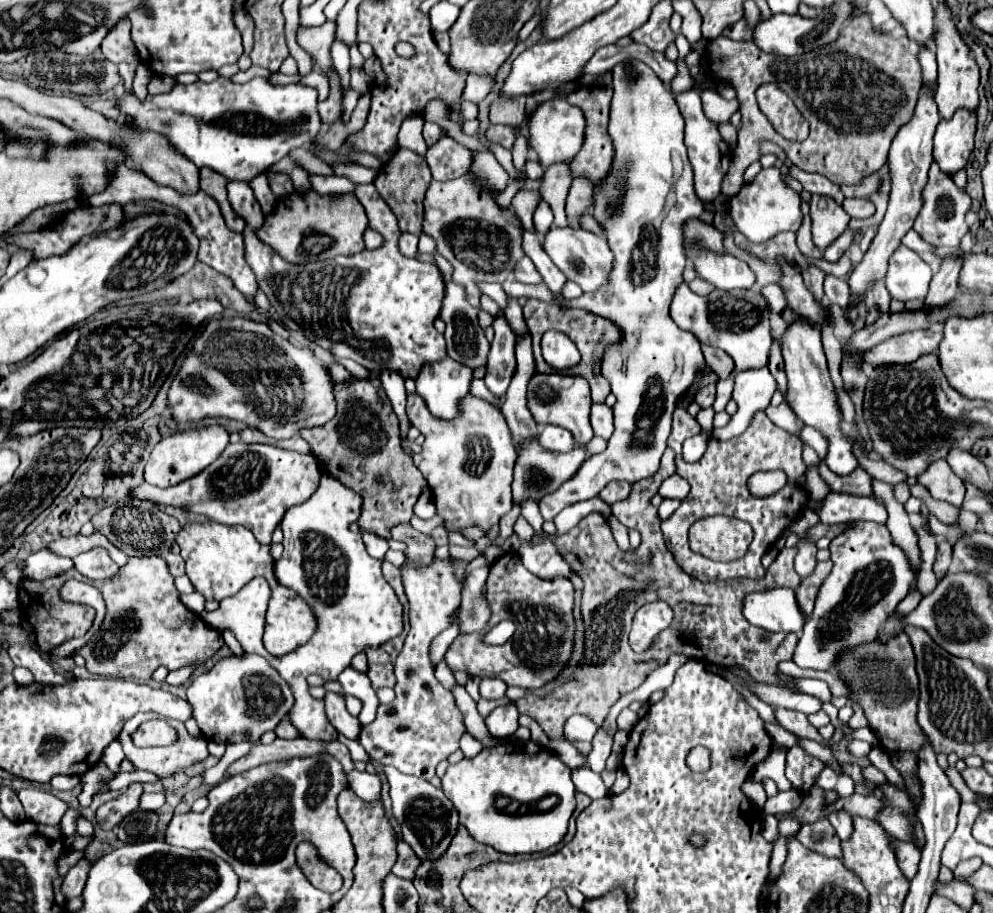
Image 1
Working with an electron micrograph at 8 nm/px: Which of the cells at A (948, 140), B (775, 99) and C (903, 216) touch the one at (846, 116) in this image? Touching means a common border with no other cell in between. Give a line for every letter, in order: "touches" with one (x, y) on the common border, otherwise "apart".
A: apart
B: touches (793, 104)
C: touches (907, 121)

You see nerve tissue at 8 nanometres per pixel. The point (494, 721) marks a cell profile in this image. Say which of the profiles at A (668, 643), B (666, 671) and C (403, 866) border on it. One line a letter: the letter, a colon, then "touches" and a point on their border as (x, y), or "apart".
A: touches (517, 708)
B: apart
C: apart

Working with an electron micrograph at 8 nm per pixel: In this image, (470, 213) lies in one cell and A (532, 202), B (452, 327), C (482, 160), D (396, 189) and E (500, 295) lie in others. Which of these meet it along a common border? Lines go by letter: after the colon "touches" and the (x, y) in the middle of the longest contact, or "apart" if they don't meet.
A: touches (518, 218)
B: touches (465, 292)
C: touches (484, 183)
D: touches (423, 205)
E: touches (488, 282)

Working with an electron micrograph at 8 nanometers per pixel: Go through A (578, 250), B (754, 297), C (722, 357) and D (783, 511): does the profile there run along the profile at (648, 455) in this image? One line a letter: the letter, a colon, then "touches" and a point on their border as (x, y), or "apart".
A: touches (610, 270)
B: touches (675, 322)
C: touches (704, 357)
D: touches (670, 426)

